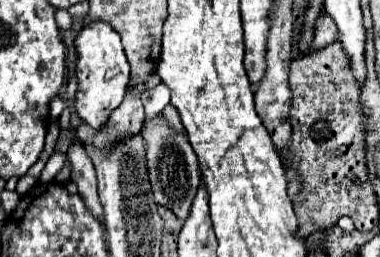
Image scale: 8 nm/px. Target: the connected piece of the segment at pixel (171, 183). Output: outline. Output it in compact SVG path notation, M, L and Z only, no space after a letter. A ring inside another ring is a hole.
M163 115L153 117L153 121L145 127L145 141L147 141L147 167L149 167L149 181L153 187L155 201L159 205L169 207L181 221L187 219L193 197L199 187L199 163L197 155L193 153L187 137L175 133Z

